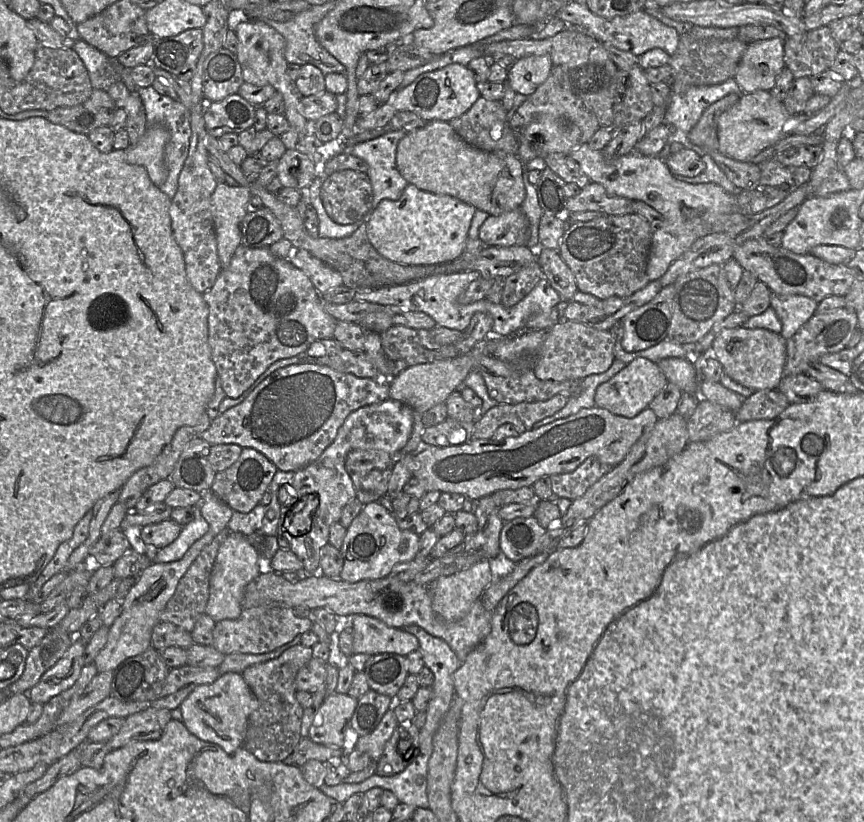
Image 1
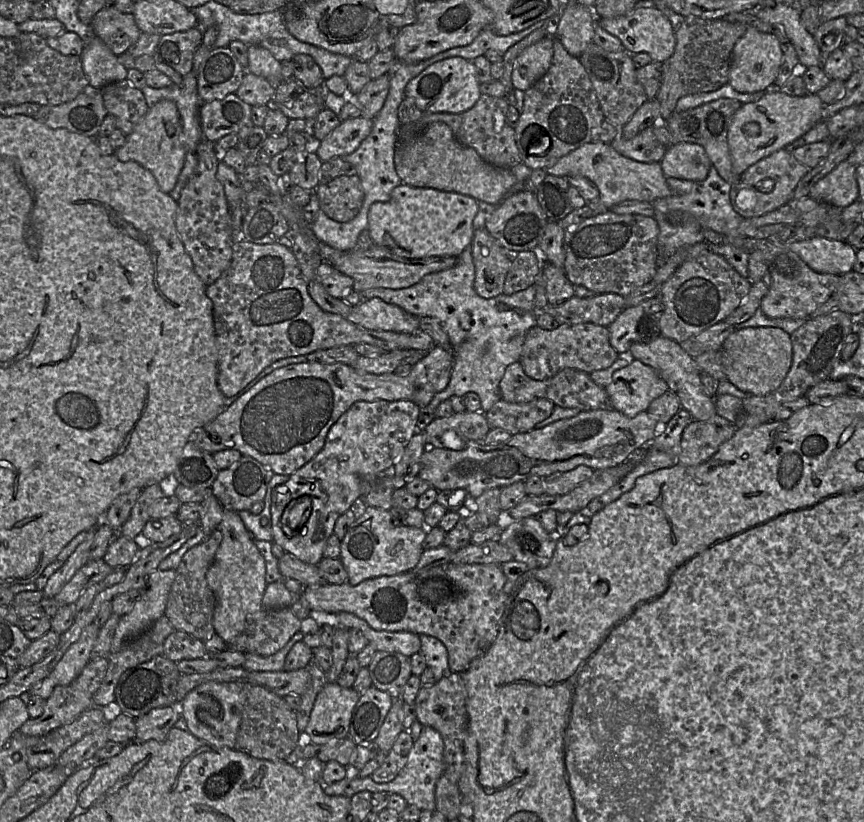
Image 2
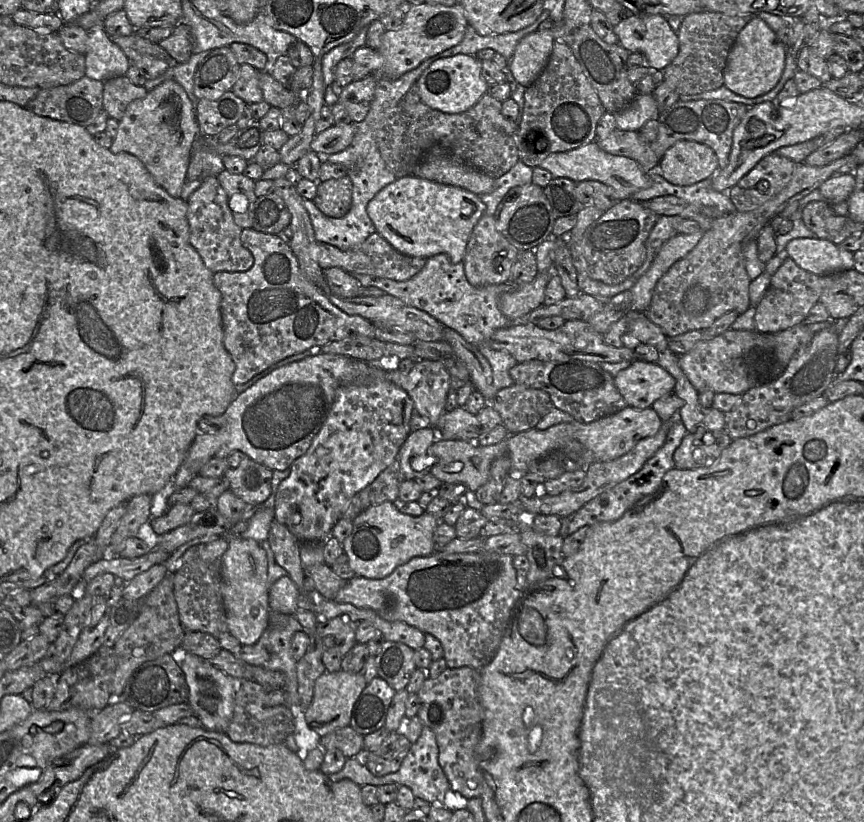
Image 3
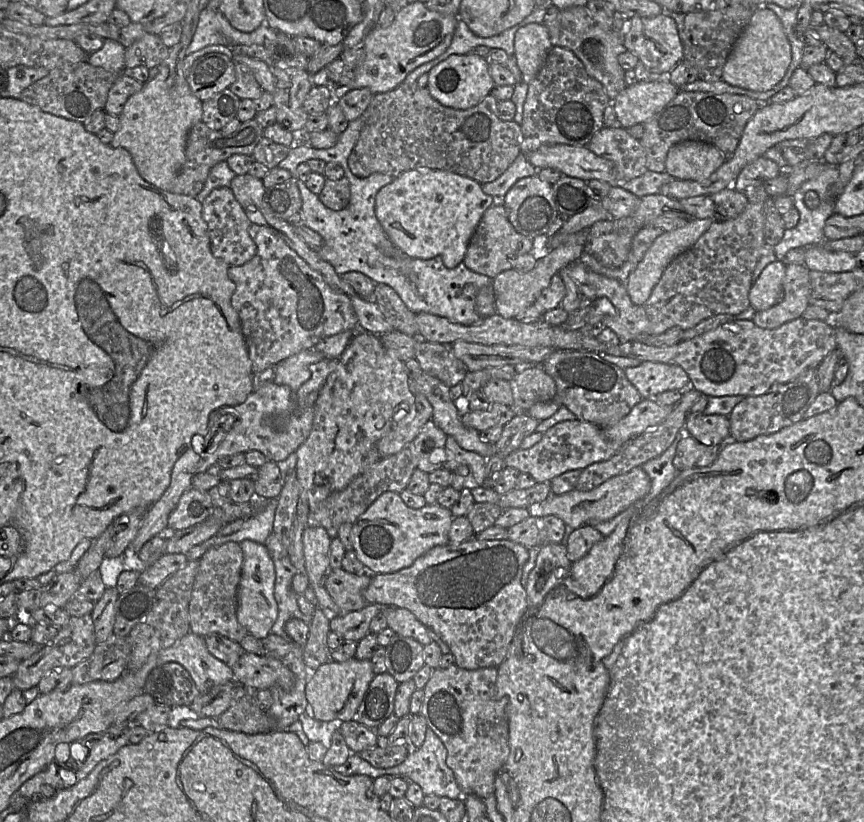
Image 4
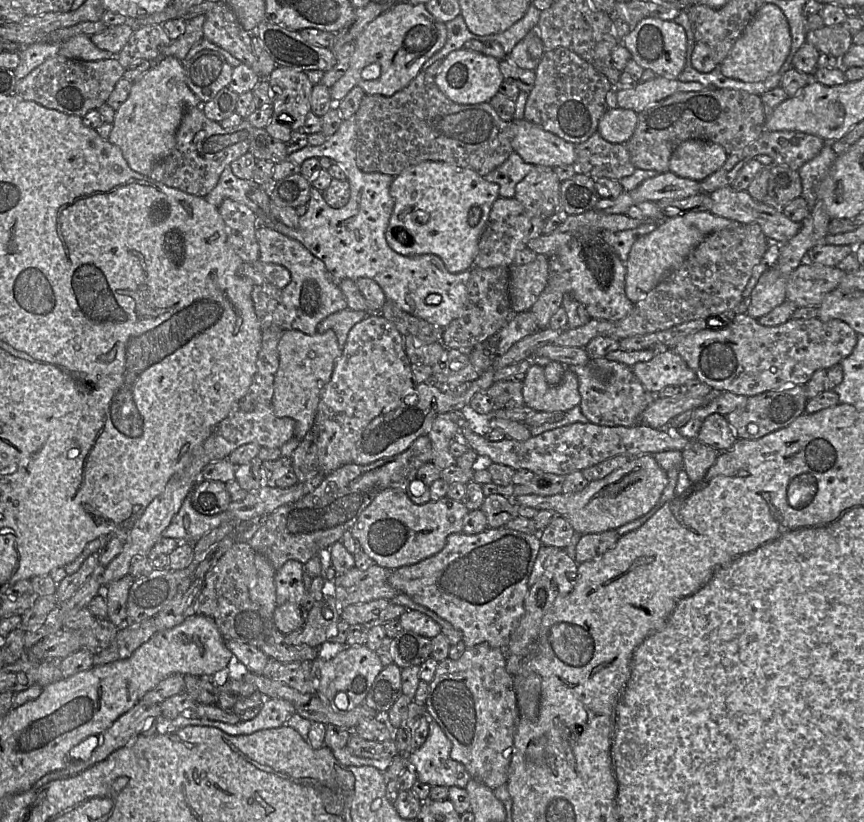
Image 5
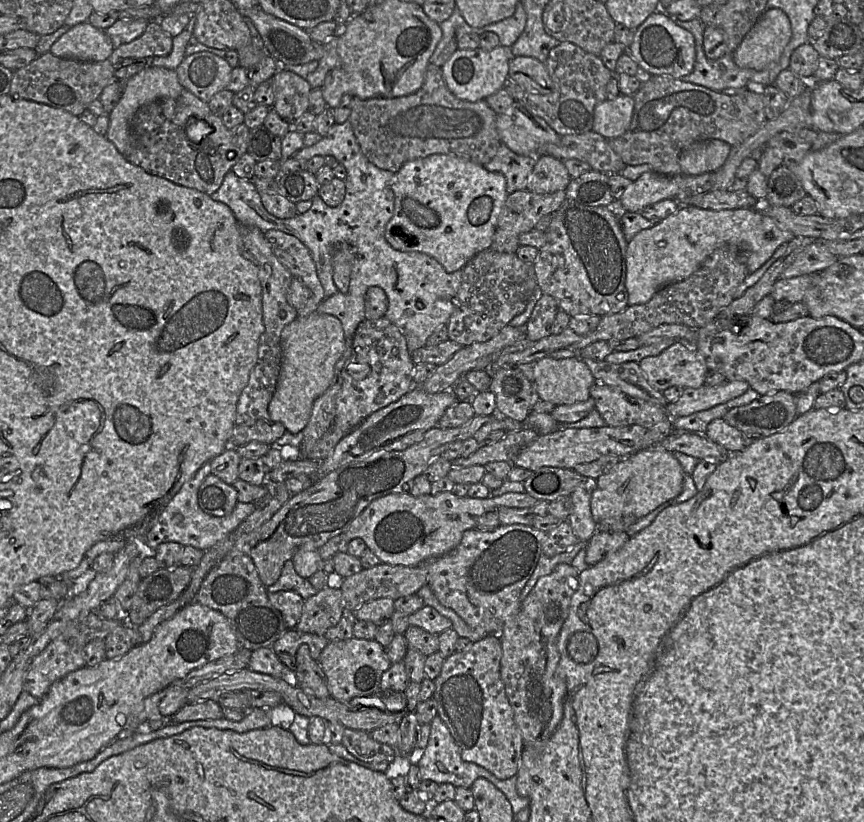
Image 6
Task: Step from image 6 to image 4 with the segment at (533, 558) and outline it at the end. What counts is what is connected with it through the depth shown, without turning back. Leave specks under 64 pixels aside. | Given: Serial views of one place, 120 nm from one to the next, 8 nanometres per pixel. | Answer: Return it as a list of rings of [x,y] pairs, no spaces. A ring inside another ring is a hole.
[[[472,538],[460,544],[447,543],[420,556],[410,567],[394,573],[373,575],[364,597],[369,604],[409,610],[449,646],[458,667],[470,670],[498,667],[528,608],[526,588],[522,584],[523,568],[528,557],[526,547],[509,539],[488,541]]]

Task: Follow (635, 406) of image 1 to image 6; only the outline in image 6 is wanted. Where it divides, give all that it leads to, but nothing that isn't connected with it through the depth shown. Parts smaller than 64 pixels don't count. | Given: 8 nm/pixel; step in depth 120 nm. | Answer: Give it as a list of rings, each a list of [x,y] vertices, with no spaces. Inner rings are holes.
[[[676,341],[659,355],[639,362],[650,386],[663,392],[672,386],[700,388],[705,384],[708,367],[693,345]]]

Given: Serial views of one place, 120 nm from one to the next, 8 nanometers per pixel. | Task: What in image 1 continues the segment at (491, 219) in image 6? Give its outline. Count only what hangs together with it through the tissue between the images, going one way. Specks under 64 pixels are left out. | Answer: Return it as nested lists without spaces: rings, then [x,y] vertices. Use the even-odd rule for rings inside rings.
[[[408,183],[398,200],[382,200],[367,222],[372,246],[400,264],[433,265],[452,261],[462,253],[476,208],[455,197],[434,194]]]

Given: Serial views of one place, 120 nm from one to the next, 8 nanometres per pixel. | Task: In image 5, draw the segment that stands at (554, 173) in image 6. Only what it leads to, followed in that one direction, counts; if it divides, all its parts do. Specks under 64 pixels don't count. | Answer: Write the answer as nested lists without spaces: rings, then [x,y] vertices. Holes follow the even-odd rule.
[[[535,166],[517,183],[514,198],[529,213],[547,220],[559,210],[560,185],[561,181],[552,167]]]

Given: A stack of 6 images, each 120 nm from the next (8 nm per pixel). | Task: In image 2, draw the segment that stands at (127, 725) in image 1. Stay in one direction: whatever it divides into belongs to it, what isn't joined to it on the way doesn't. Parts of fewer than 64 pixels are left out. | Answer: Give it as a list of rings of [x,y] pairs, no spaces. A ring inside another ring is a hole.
[[[170,705],[152,709],[148,713],[135,718],[136,735],[134,742],[164,740],[179,717],[179,705]]]

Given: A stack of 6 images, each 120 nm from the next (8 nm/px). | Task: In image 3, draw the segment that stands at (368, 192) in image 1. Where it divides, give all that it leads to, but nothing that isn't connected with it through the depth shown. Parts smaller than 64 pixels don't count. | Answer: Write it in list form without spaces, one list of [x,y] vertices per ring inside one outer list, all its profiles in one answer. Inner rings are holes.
[[[348,175],[339,179],[318,182],[313,199],[317,208],[326,216],[342,218],[351,209],[353,184]]]

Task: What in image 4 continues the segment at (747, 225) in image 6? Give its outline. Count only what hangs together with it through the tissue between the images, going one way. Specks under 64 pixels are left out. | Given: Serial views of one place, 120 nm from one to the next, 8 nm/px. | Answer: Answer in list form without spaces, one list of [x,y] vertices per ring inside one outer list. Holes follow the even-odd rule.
[[[691,218],[685,226],[672,231],[664,231],[654,240],[643,259],[639,262],[635,270],[630,273],[625,282],[625,288],[633,304],[643,306],[668,264],[678,255],[692,247],[712,223],[713,221],[709,218]]]

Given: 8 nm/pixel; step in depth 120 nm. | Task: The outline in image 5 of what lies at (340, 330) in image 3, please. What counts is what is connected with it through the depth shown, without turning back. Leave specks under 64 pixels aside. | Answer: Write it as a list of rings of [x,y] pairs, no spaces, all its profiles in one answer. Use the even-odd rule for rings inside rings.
[[[258,226],[255,234],[259,245],[258,260],[281,265],[289,270],[291,275],[287,286],[276,288],[268,283],[252,263],[243,262],[239,267],[238,275],[251,280],[251,298],[261,330],[277,326],[282,330],[297,330],[313,335],[317,333],[317,326],[323,319],[347,307],[345,297],[339,286],[332,282],[324,263],[300,242],[264,226]]]

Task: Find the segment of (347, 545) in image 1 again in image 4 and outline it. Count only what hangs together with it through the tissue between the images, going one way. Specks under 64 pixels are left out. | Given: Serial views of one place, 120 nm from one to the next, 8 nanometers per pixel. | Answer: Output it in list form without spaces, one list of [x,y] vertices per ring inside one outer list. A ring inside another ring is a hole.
[[[387,491],[381,494],[353,524],[353,551],[367,572],[394,573],[410,567],[417,558],[434,547],[449,543],[449,530],[454,518],[449,508],[437,503],[413,509],[402,501],[400,494]]]

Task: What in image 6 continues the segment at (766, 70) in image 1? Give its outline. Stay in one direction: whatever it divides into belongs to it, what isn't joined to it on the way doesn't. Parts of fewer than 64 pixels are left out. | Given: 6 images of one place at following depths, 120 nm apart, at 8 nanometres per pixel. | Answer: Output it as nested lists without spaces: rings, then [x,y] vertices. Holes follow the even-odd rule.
[[[766,9],[733,53],[733,60],[742,69],[763,71],[779,61],[791,37],[791,24],[785,12]]]

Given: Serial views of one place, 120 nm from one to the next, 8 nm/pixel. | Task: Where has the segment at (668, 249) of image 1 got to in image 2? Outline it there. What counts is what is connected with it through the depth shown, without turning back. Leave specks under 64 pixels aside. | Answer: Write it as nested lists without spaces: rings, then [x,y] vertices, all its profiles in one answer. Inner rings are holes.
[[[589,142],[561,157],[553,166],[545,169],[547,174],[564,178],[581,176],[591,180],[599,191],[596,201],[588,206],[594,215],[606,212],[620,202],[638,200],[651,202],[671,194],[661,165],[658,162],[641,163],[619,154],[610,143]]]

